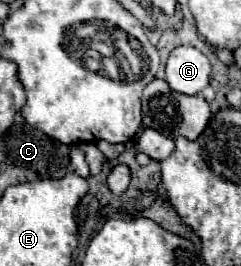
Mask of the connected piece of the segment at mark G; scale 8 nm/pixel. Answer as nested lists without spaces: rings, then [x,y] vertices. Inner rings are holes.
[[[177,46],[167,60],[165,80],[181,94],[201,94],[211,80],[209,58],[193,46]]]

